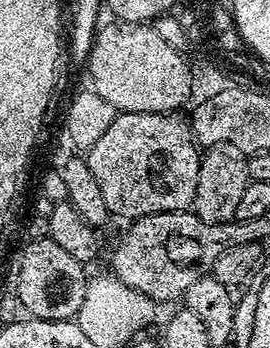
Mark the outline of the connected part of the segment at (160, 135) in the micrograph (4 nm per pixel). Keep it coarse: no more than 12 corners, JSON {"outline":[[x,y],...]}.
{"outline":[[178,112],[118,113],[84,157],[115,219],[193,207]]}

